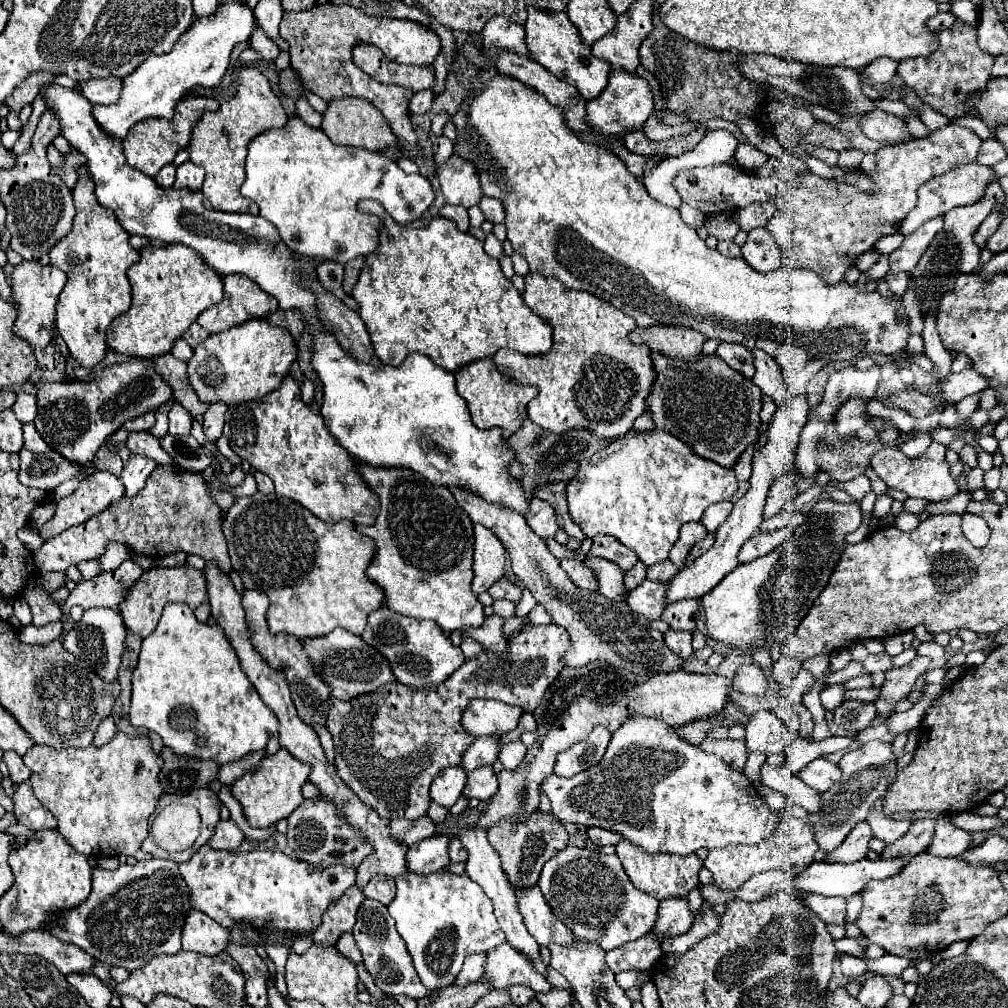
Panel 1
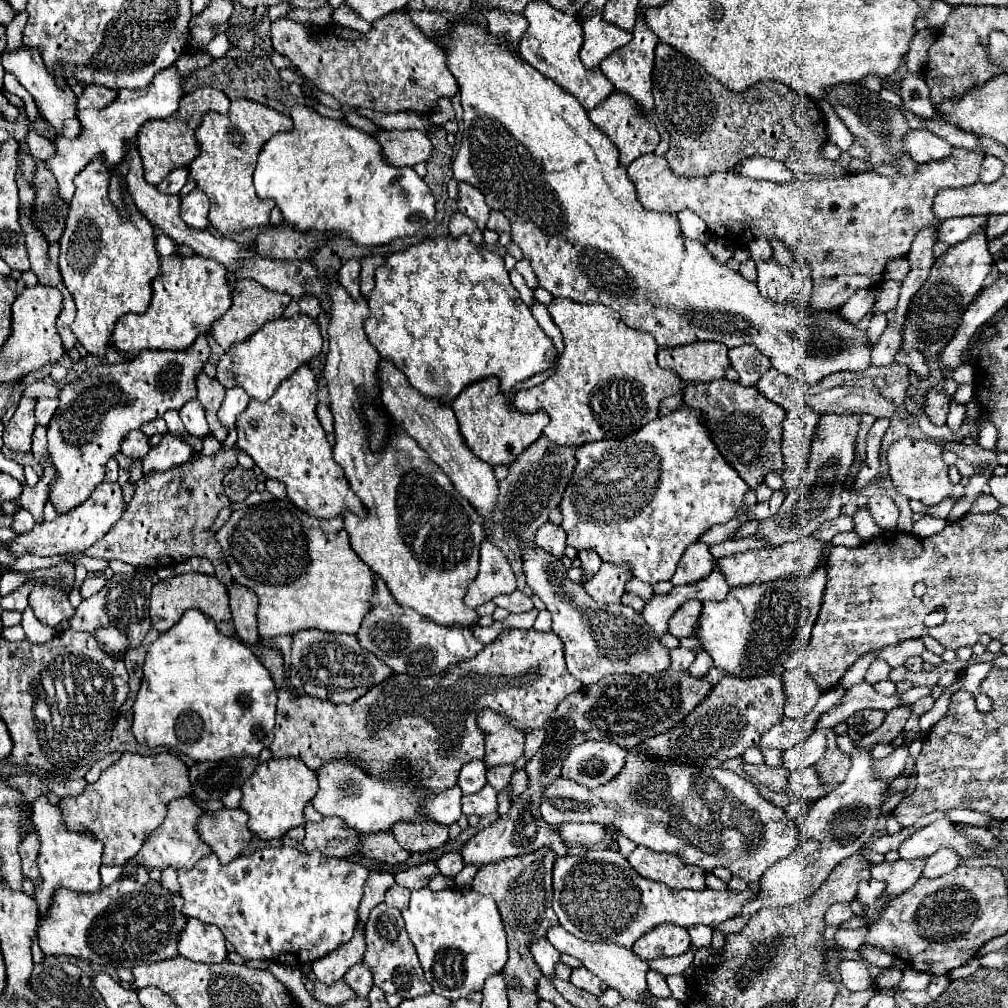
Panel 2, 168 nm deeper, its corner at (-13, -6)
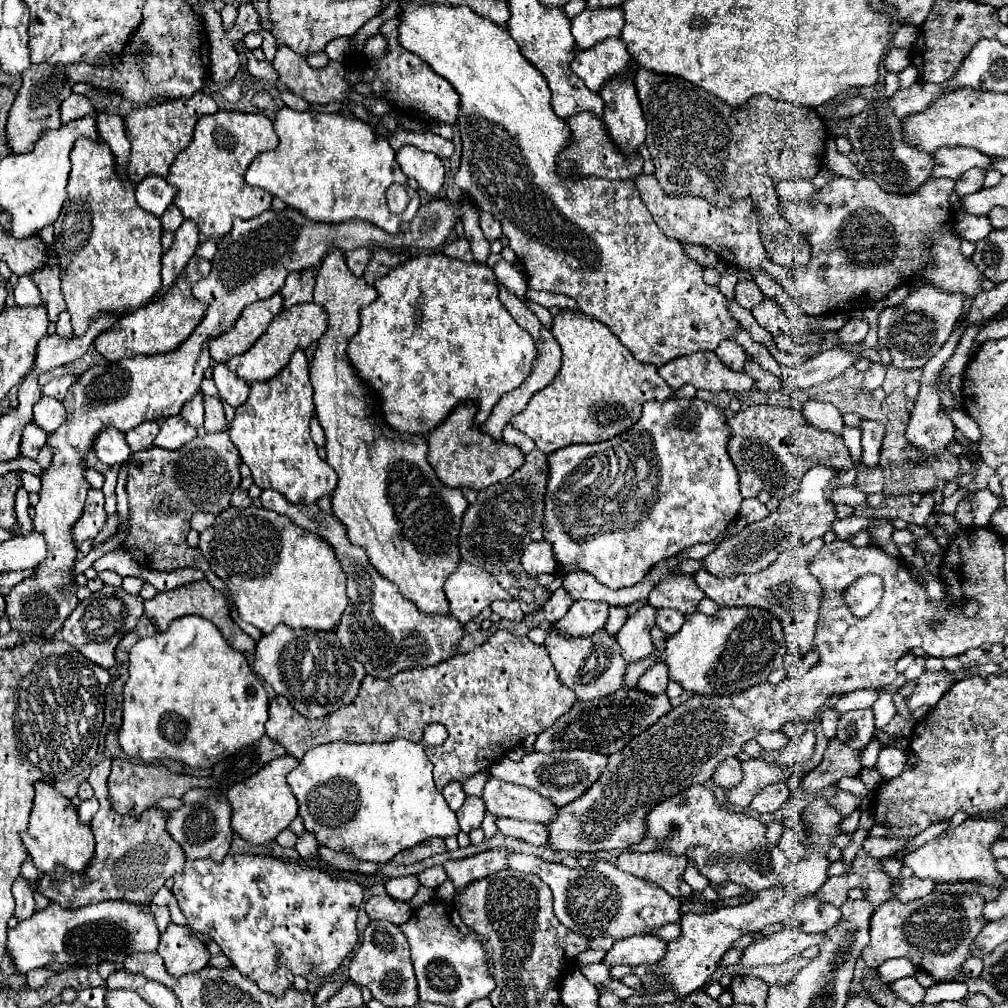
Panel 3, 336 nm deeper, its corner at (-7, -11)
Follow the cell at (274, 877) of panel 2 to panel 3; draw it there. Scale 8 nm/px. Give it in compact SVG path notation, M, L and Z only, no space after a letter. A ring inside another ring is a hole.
M226 855L222 863L214 863L212 859L186 861L184 871L174 875L172 893L188 925L198 933L210 935L232 965L242 975L256 981L264 991L282 993L292 985L296 975L306 977L306 981L314 985L330 981L334 971L358 943L356 915L364 901L362 885L334 879L298 861L282 861L270 855Z

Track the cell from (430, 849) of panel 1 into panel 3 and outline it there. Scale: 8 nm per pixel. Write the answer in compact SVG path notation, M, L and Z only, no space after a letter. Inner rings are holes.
M408 875L408 877L394 877L390 879L386 885L386 893L392 899L398 901L410 901L414 897L414 893L420 889L420 881L416 875Z

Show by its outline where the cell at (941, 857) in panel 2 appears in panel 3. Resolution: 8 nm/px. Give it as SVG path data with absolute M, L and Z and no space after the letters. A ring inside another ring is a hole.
M908 877L902 881L896 881L896 897L900 897L900 901L912 901L912 899L920 899L924 895L928 895L934 889L936 881L932 883L932 879L918 879L918 877Z

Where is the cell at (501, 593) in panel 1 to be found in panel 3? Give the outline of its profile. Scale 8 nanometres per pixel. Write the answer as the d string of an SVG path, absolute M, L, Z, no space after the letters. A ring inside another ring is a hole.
M512 599L512 601L494 601L490 605L490 609L494 613L498 613L502 619L510 619L510 621L522 621L524 619L524 613L522 613L520 603L516 599Z

